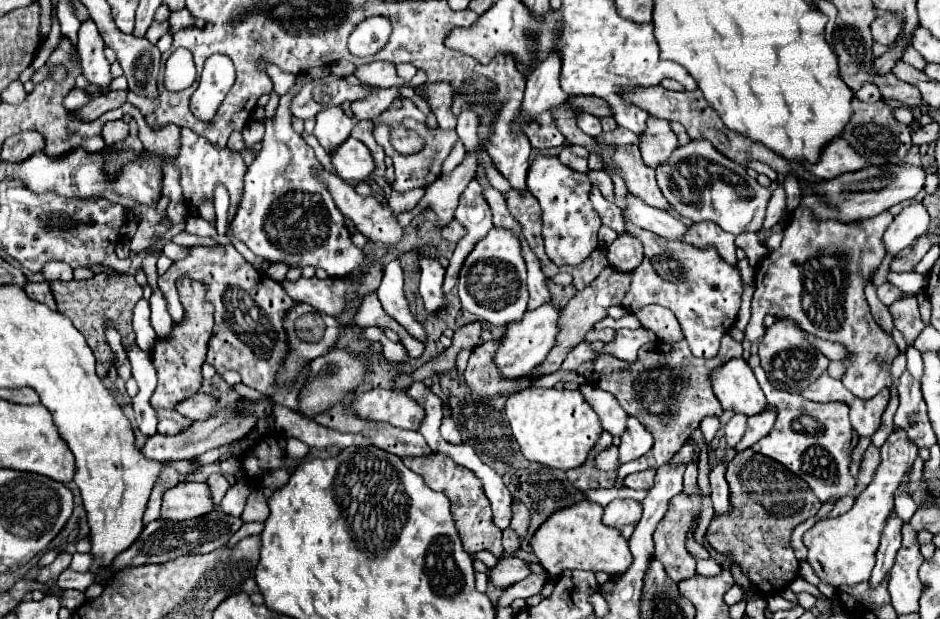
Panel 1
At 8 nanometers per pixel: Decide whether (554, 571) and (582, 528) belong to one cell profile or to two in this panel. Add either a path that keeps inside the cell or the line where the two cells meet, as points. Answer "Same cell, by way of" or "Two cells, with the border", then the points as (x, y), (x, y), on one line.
Same cell, by way of (552, 560)

